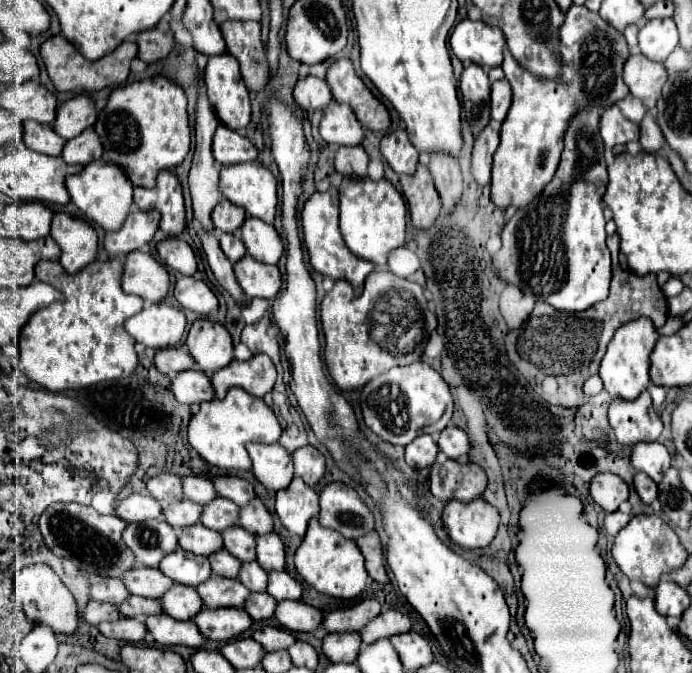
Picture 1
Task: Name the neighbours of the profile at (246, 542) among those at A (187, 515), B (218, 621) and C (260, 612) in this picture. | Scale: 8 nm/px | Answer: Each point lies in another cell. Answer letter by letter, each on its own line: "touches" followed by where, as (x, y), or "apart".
A: apart
B: apart
C: apart

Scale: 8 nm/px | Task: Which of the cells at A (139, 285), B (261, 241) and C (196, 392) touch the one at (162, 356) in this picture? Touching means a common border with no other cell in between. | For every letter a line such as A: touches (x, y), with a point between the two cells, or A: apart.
A: apart
B: apart
C: touches (182, 371)

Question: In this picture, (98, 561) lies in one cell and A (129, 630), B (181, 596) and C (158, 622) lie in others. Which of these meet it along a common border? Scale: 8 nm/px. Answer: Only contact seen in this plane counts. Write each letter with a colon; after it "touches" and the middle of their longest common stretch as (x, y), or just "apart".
A: apart
B: apart
C: apart

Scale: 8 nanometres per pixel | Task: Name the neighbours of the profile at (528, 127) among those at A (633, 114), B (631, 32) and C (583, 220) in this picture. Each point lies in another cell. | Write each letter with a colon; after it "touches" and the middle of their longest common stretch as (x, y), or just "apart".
A: touches (623, 98)
B: touches (626, 42)
C: touches (562, 151)

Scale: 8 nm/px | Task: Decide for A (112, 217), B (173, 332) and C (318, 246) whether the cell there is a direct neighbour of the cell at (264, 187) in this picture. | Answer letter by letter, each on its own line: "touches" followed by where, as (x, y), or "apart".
A: apart
B: apart
C: apart

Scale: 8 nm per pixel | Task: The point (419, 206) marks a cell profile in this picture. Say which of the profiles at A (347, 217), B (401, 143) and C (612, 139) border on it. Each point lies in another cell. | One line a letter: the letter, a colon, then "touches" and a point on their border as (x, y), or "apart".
A: touches (406, 207)
B: touches (411, 174)
C: apart

